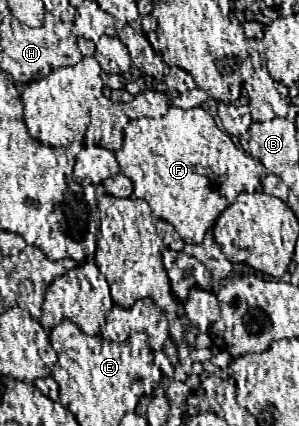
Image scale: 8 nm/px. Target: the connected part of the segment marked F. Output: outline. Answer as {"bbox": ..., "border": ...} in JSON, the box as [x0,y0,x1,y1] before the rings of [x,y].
{"bbox":[115,105,263,245],"border":[[[169,105],[167,113],[159,119],[141,117],[129,121],[123,131],[123,143],[115,151],[115,159],[119,171],[133,183],[133,197],[141,199],[151,209],[151,215],[155,219],[169,223],[175,235],[191,245],[203,241],[205,231],[215,223],[219,213],[235,201],[241,191],[255,191],[263,175],[261,163],[251,159],[231,141],[231,137],[221,133],[215,127],[211,115],[201,107],[179,109]]]}

